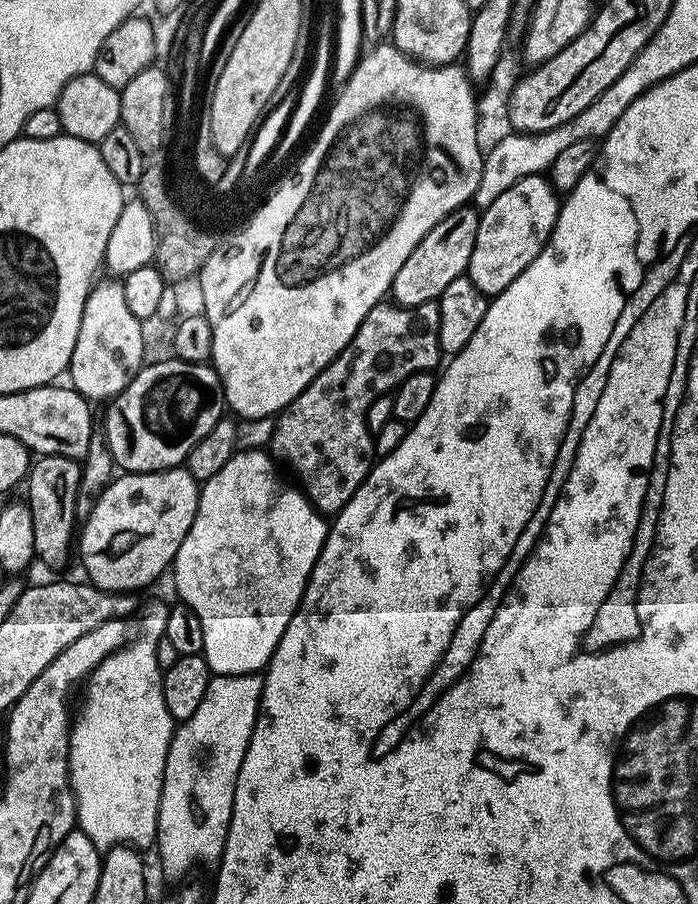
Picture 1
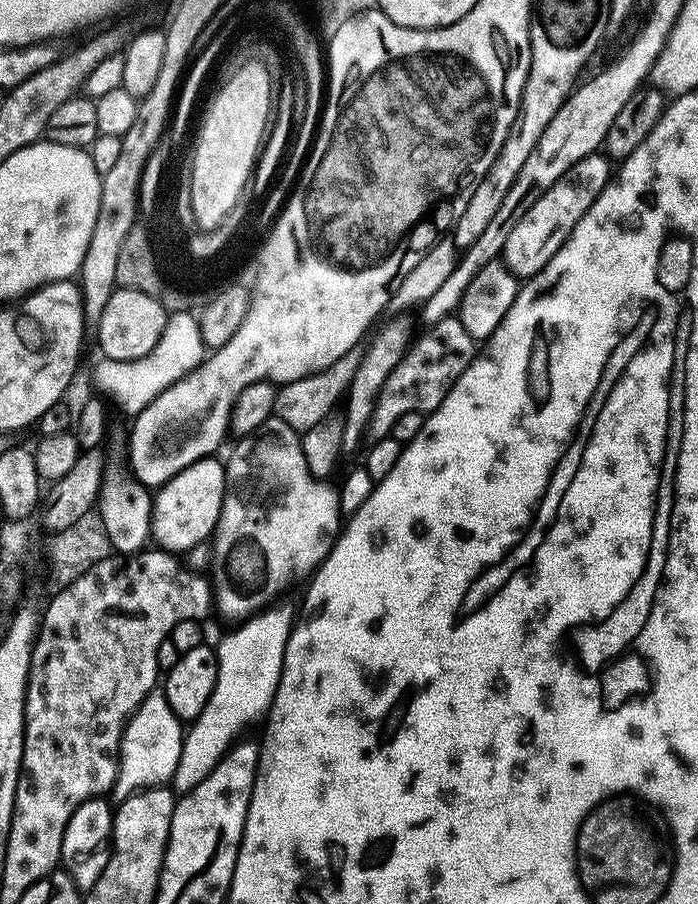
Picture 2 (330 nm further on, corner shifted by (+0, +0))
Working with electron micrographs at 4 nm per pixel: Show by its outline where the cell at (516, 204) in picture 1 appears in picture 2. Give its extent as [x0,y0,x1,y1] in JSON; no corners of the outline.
[502,151,614,278]

